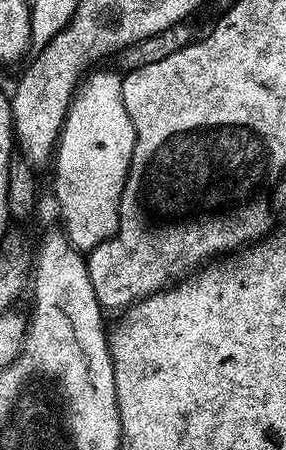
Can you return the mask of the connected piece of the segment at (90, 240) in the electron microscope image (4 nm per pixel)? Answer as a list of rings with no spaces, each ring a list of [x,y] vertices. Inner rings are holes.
[[[107,77],[92,85],[80,84],[71,94],[71,105],[67,118],[63,120],[63,132],[59,134],[57,152],[53,157],[55,165],[55,201],[63,216],[61,228],[74,249],[90,251],[119,231],[119,200],[125,187],[127,172],[133,159],[135,132],[133,119],[125,111],[123,102],[123,77]]]

